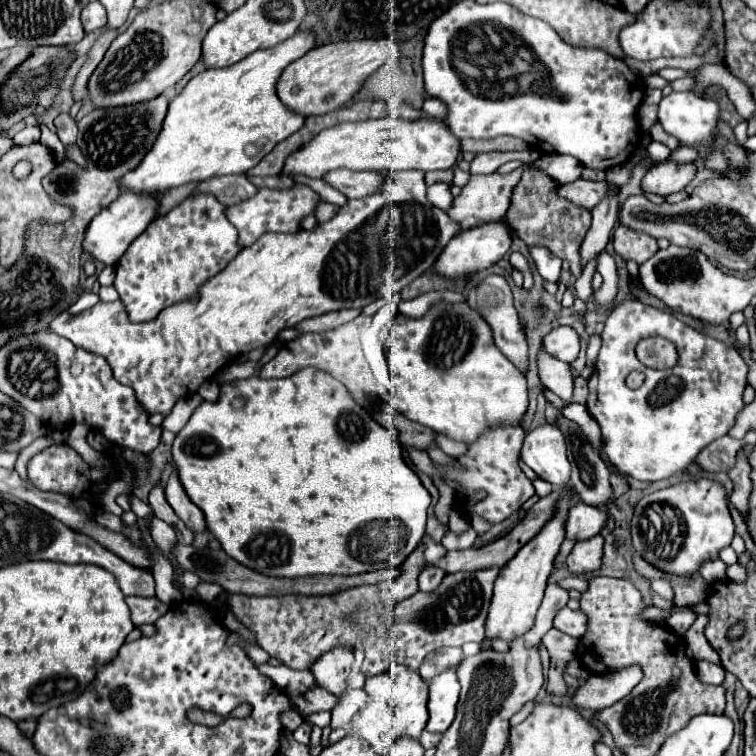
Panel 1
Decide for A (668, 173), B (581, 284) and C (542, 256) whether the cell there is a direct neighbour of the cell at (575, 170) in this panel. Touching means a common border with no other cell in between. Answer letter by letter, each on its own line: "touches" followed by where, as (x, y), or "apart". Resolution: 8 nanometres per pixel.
A: apart
B: apart
C: apart

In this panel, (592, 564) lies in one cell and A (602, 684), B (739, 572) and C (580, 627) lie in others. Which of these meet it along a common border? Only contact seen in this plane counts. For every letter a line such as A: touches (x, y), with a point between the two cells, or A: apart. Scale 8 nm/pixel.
A: apart
B: apart
C: apart

